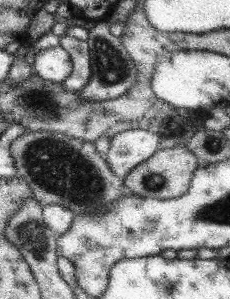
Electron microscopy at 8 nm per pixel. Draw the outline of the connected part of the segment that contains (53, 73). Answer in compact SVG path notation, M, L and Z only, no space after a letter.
M56 46L36 53L31 69L38 78L61 84L68 78L72 64L68 54L60 46Z

